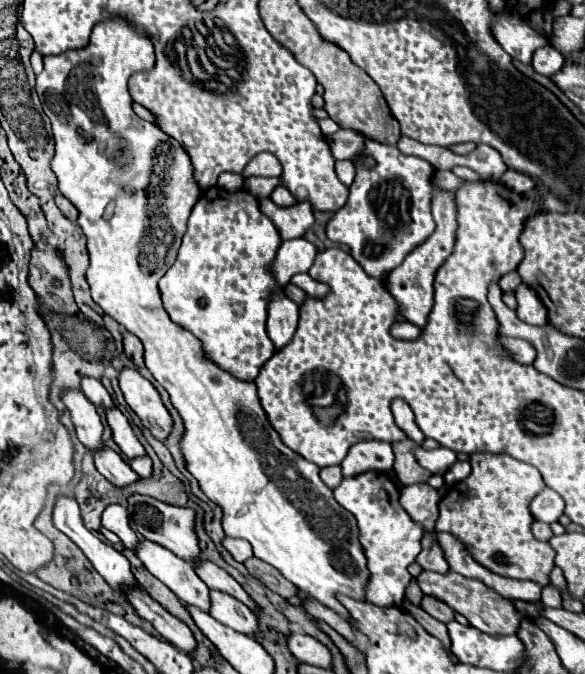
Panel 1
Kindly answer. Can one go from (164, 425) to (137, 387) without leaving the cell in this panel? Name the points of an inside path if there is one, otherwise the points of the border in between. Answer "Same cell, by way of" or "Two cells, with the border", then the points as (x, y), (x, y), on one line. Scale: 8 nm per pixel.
Same cell, by way of (152, 411)

